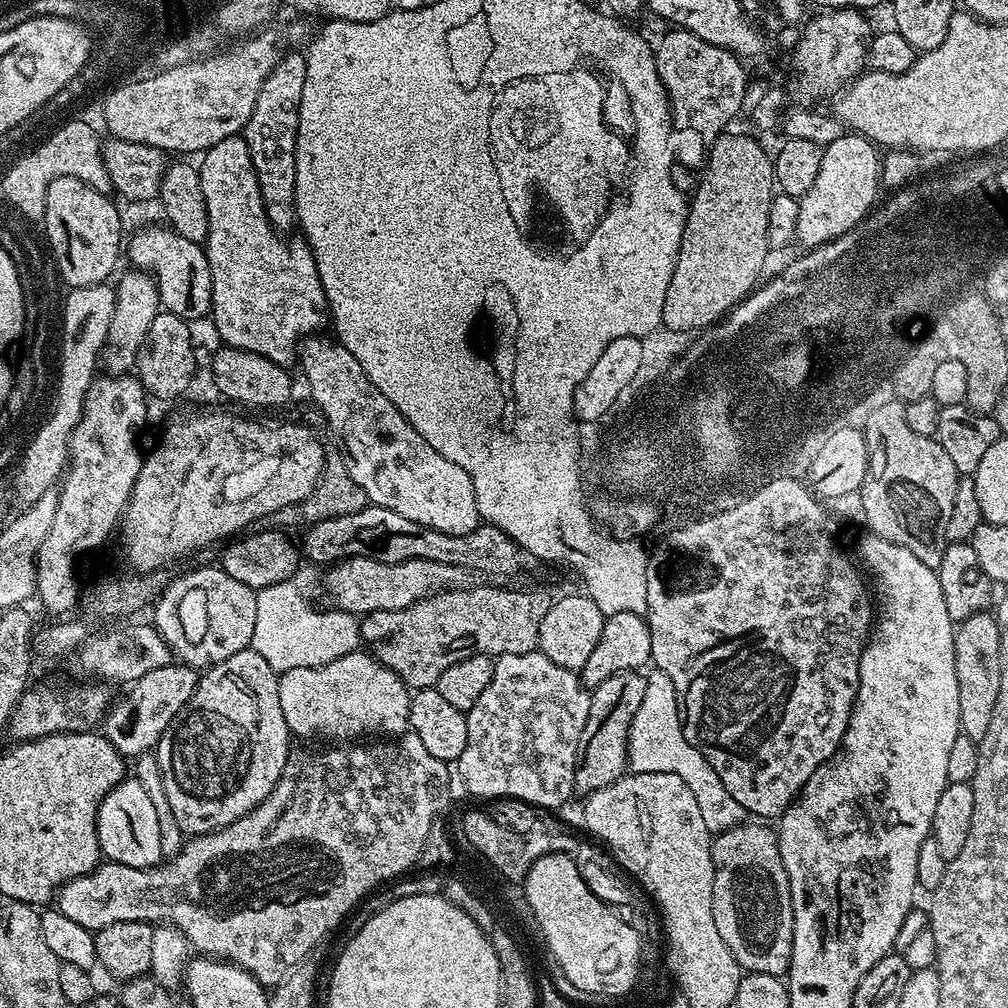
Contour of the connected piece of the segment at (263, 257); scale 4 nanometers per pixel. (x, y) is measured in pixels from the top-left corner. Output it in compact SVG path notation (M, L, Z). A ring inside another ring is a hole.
M243 135L231 136L230 138L222 138L222 142L218 142L213 148L209 148L203 153L202 159L199 161L198 167L200 177L202 178L202 194L206 194L206 214L210 218L210 230L208 231L208 239L206 241L206 251L208 261L210 262L210 278L212 279L212 311L210 313L210 321L216 327L216 332L221 336L223 343L229 348L241 348L242 350L250 350L254 354L262 354L262 358L266 358L275 364L283 366L291 365L297 359L298 345L305 338L313 335L317 331L316 328L320 323L325 323L326 313L328 312L329 293L324 293L324 280L320 277L321 265L318 263L317 253L312 252L312 248L304 240L292 240L287 244L285 237L272 227L271 222L267 220L266 210L263 208L262 194L259 193L258 178L255 177L254 166L251 164L250 150Z

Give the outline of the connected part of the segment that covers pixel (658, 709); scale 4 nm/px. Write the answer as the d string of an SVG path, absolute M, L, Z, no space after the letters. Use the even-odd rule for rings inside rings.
M657 670L650 672L646 676L642 704L629 726L627 767L632 772L678 774L678 778L690 786L690 794L694 794L698 810L702 810L702 822L706 822L708 831L713 834L730 830L735 824L745 823L744 808L734 802L730 790L722 786L722 778L714 774L710 762L706 762L706 758L702 758L699 750L690 746L686 738L682 723L682 700L678 695L676 680Z

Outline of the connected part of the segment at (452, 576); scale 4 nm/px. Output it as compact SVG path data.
M346 558L337 560L327 569L324 576L324 592L328 595L327 603L339 612L351 612L357 618L363 618L369 612L378 610L402 610L406 606L420 601L422 597L436 592L448 591L449 588L467 588L473 583L473 575L464 567L450 566L449 563L432 562L429 559L410 559L406 562L378 562L374 558Z

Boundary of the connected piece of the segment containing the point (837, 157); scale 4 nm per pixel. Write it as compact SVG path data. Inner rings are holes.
M845 134L823 145L821 169L813 186L799 198L796 240L801 249L809 250L830 243L864 221L877 203L876 191L881 191L881 153L877 145L859 134Z

